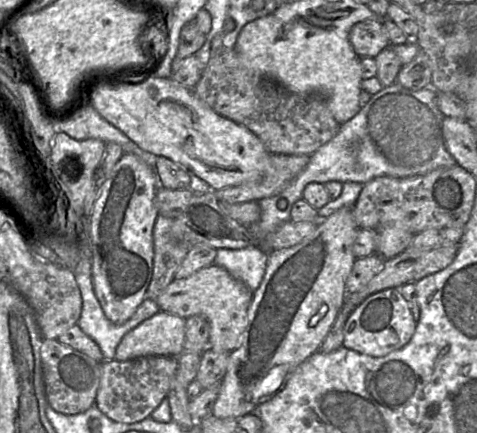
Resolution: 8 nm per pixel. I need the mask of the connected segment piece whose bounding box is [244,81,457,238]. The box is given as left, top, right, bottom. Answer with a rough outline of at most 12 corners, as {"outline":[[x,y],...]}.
{"outline":[[396,81],[372,95],[278,194],[265,238],[309,183],[365,184],[457,164],[437,92]]}

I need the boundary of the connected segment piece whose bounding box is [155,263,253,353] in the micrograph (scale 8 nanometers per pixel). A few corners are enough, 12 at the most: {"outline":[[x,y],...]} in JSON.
{"outline":[[215,263],[173,279],[155,302],[204,316],[208,348],[232,352],[253,292]]}

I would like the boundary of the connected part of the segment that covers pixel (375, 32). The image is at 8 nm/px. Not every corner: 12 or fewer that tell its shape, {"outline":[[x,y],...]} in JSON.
{"outline":[[383,20],[356,23],[349,41],[372,58],[391,44]]}

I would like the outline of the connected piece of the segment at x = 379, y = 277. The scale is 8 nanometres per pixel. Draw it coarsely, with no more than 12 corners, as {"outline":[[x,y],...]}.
{"outline":[[459,243],[430,251],[407,248],[384,260],[362,290],[372,294],[416,283],[453,262]]}

